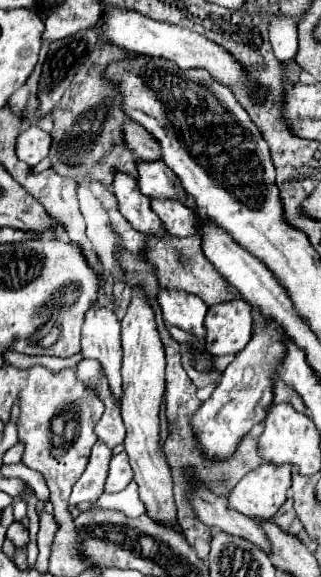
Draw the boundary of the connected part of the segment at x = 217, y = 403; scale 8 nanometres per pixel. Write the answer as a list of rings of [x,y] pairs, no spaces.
[[[265,317],[253,327],[253,333],[247,347],[235,355],[235,361],[223,371],[217,389],[191,417],[191,429],[199,441],[199,449],[211,461],[229,459],[253,425],[265,419],[265,407],[273,403],[273,375],[277,375],[277,367],[285,357],[287,337]]]

